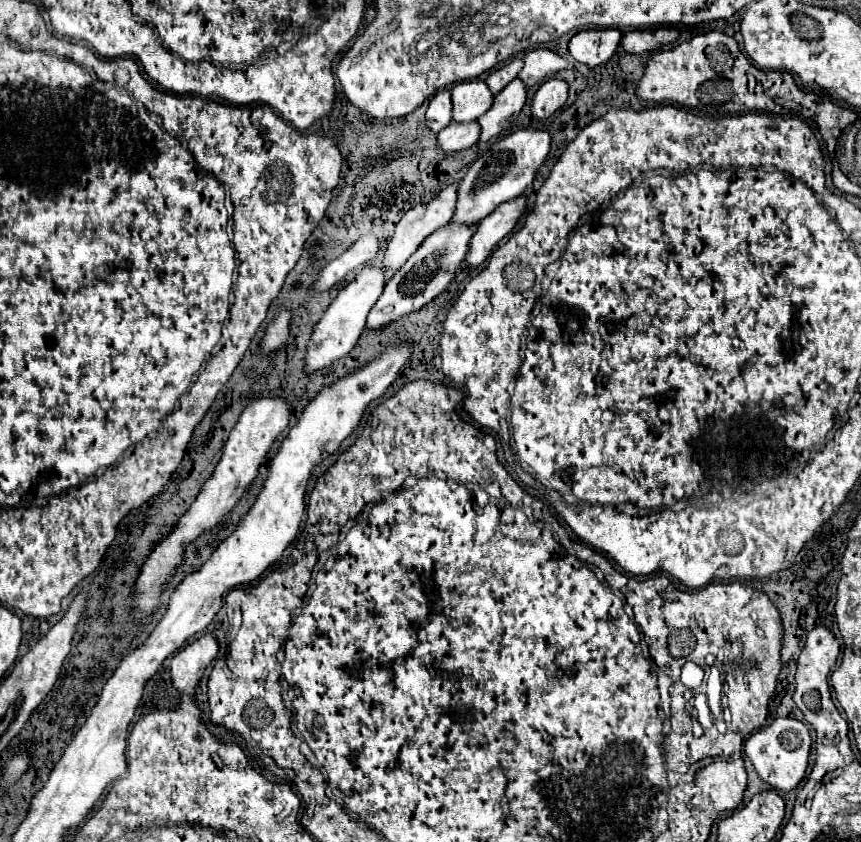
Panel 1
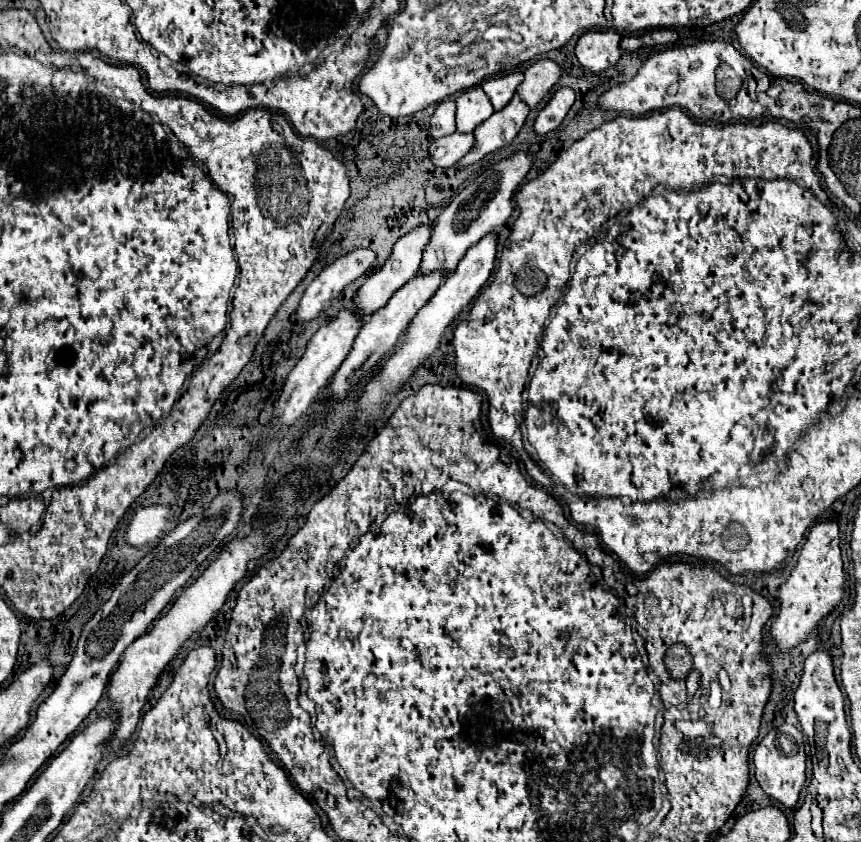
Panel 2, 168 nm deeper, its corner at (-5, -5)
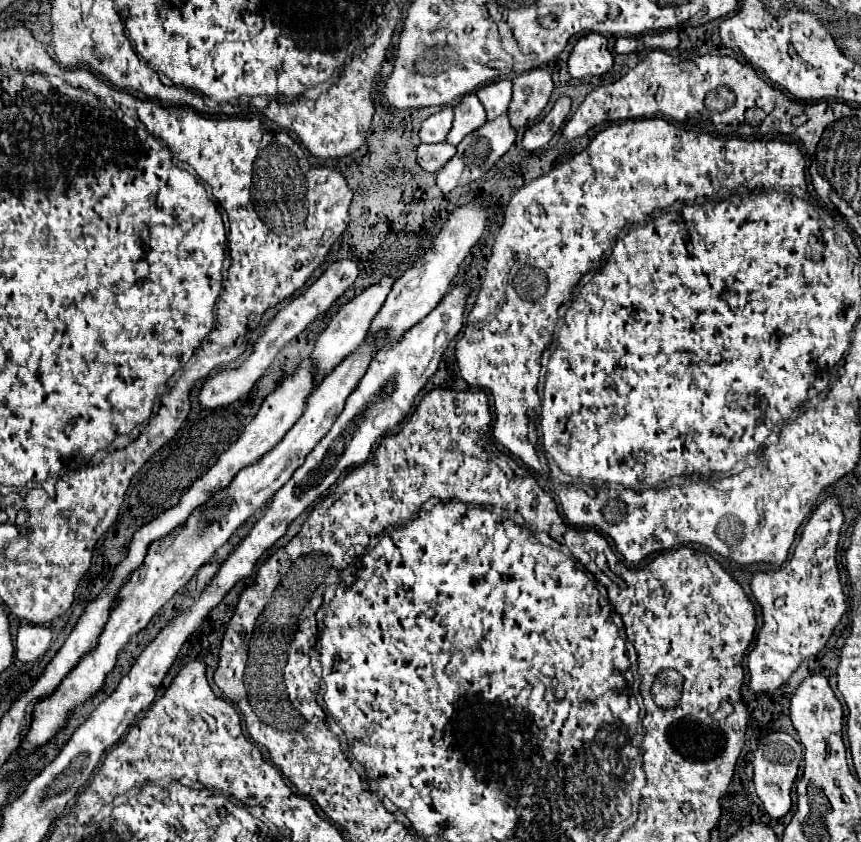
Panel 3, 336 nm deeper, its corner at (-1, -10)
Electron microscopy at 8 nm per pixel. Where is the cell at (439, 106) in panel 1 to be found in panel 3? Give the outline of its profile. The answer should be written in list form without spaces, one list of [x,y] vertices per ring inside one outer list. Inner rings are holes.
[[[446,105],[442,111],[430,115],[422,127],[420,127],[420,139],[422,143],[442,143],[446,141],[448,131],[452,129],[452,107]]]

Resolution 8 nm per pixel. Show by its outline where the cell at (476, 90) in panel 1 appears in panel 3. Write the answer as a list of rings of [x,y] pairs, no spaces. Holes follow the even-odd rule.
[[[474,93],[464,95],[460,99],[460,103],[454,107],[454,125],[452,125],[446,141],[452,145],[458,145],[468,133],[482,127],[484,123],[486,123],[486,111],[484,111],[480,99]]]

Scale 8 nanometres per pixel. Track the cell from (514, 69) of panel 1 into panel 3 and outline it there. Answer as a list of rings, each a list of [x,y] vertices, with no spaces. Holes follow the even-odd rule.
[[[500,79],[492,81],[476,91],[476,97],[482,101],[488,121],[504,115],[508,111],[508,105],[512,101],[512,81],[510,79]]]

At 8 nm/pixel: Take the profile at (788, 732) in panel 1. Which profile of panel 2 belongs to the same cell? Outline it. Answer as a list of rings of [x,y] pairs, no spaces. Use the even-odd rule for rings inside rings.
[[[784,724],[780,728],[772,728],[762,742],[758,744],[754,752],[754,764],[756,764],[756,780],[762,786],[762,790],[780,802],[784,808],[794,808],[800,796],[800,790],[804,786],[804,772],[806,772],[806,746],[804,736],[798,728]]]

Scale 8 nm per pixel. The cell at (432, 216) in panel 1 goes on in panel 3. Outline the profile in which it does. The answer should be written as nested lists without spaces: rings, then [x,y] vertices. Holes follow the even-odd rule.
[[[384,277],[380,283],[376,285],[370,285],[366,287],[360,295],[356,295],[350,303],[346,303],[338,313],[336,317],[328,323],[328,327],[322,331],[322,335],[318,337],[316,341],[316,347],[314,347],[314,353],[312,353],[312,361],[316,361],[316,383],[326,375],[330,373],[342,359],[346,359],[368,335],[368,329],[370,329],[370,323],[372,319],[376,317],[376,313],[382,309],[384,301],[386,301],[386,295],[388,295],[388,289],[392,289],[394,285],[394,277]]]

